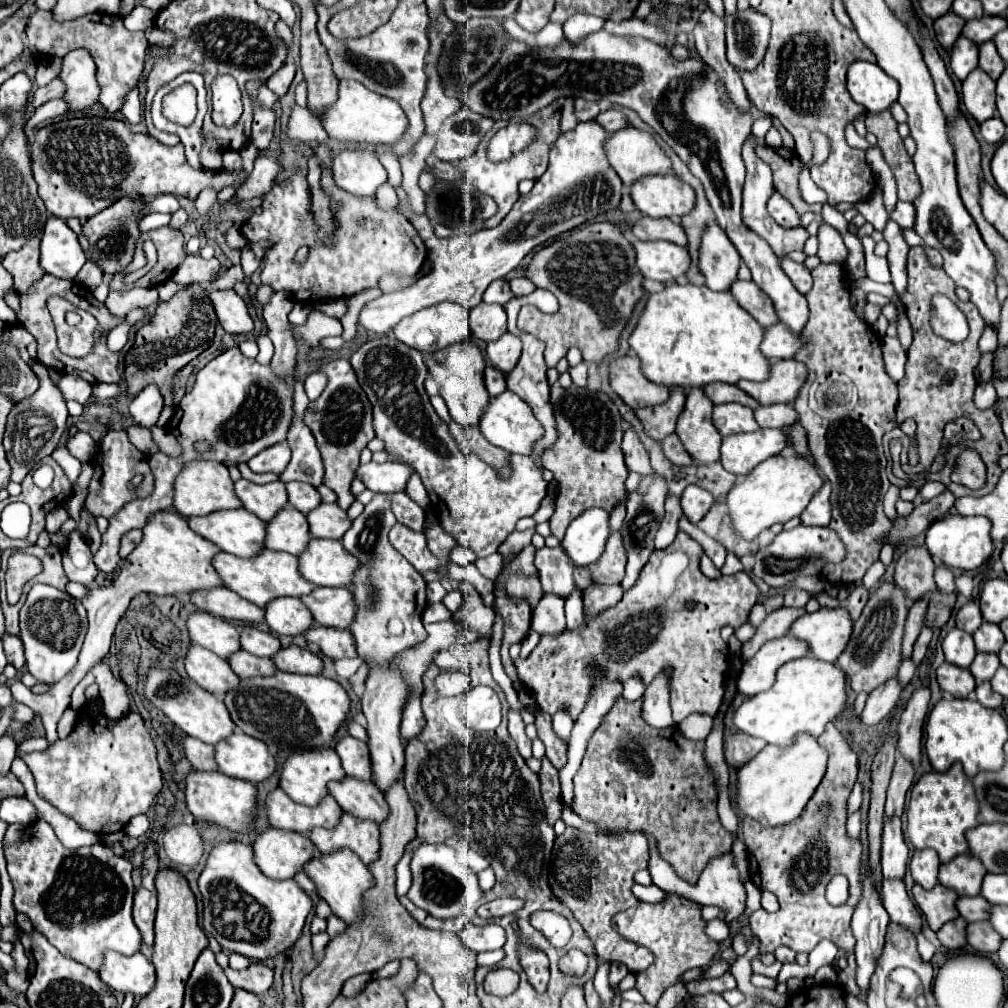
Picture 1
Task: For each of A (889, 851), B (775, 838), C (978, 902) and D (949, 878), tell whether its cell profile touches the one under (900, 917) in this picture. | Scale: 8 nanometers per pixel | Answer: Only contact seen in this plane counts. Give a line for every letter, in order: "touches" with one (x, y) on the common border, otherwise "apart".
A: touches (892, 879)
B: apart
C: apart
D: apart

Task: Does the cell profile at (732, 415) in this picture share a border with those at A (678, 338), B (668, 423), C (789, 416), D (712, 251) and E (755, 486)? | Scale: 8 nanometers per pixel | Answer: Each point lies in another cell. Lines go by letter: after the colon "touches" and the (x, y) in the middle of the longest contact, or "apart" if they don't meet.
A: apart
B: apart
C: touches (756, 420)
D: apart
E: apart

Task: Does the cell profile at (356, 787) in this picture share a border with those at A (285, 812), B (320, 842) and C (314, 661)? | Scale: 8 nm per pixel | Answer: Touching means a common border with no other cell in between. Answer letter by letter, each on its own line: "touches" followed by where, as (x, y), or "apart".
A: touches (336, 802)
B: touches (360, 818)
C: apart

